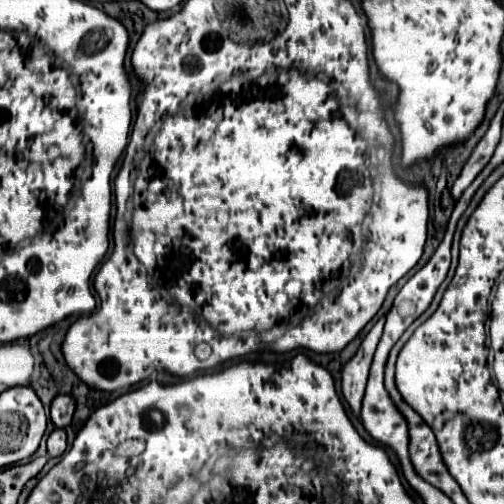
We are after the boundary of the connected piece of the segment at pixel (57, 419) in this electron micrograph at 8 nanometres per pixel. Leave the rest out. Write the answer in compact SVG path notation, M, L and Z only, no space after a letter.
M59 395L51 405L51 421L55 423L57 429L63 429L71 423L73 411L75 411L75 401L69 395Z

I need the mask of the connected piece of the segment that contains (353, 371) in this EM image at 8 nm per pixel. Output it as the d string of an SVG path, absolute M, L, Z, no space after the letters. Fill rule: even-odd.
M381 317L371 327L371 331L365 335L361 347L345 363L343 373L341 373L341 393L343 393L345 401L349 403L349 407L351 407L351 411L353 411L355 417L359 417L361 399L363 399L365 385L367 385L367 377L369 377L369 367L371 367L373 353L377 349L377 343L381 339L381 333L383 333L383 325L385 325L385 317Z

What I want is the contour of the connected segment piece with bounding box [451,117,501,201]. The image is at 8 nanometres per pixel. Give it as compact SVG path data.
M493 117L491 123L489 123L489 129L487 133L481 137L481 141L475 145L475 149L471 151L465 167L461 169L461 175L455 179L453 187L451 187L451 197L457 201L461 197L461 193L469 187L469 183L477 177L477 173L489 163L497 143L499 143L499 137L501 137L501 125L499 121Z

